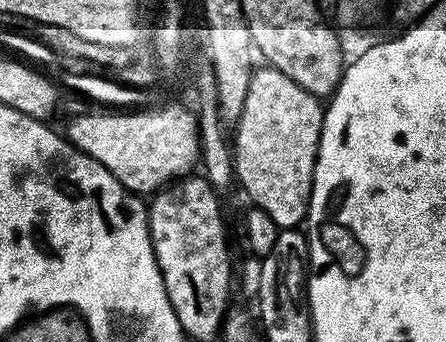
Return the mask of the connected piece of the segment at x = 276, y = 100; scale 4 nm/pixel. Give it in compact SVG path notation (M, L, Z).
M271 67L257 68L250 79L250 91L246 91L246 103L239 121L235 122L236 147L234 145L234 177L248 192L251 204L266 211L270 219L281 229L294 229L305 224L308 204L312 194L312 180L316 166L316 148L320 146L320 132L324 126L324 109L321 98L298 87L294 79L282 75Z

